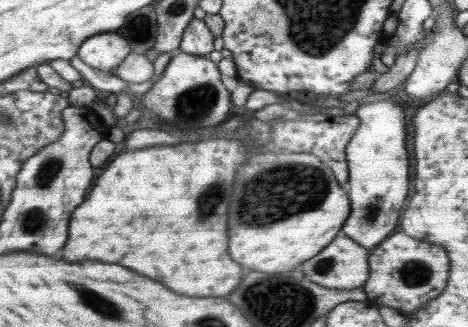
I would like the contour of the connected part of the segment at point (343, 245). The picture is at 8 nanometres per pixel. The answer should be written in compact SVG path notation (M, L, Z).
M338 233L322 251L300 265L312 282L333 290L363 287L370 251Z

